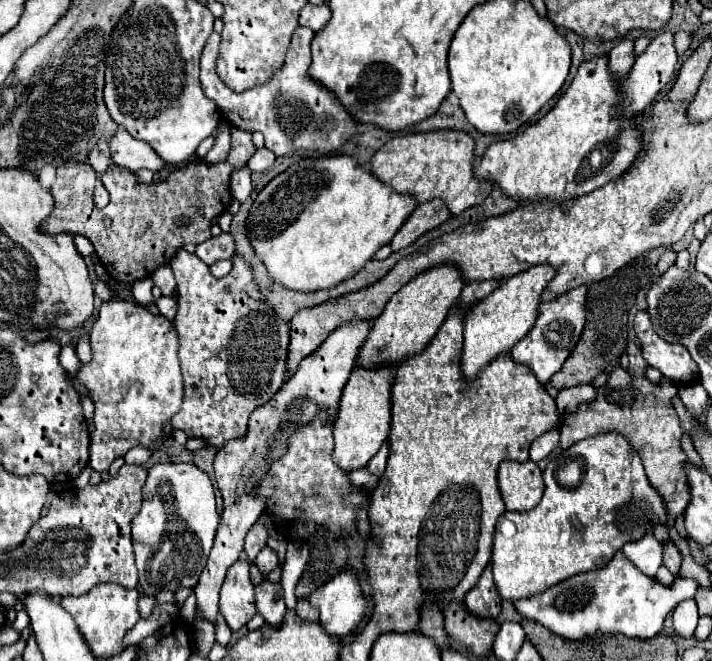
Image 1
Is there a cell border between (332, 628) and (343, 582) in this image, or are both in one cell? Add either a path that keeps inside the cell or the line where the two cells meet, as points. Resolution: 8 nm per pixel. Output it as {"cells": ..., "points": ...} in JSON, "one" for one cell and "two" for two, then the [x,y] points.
{"cells":"one","points":[[343,605]]}

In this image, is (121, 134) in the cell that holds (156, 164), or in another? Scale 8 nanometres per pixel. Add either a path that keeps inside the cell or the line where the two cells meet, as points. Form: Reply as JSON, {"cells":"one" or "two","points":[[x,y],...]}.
{"cells":"one","points":[[137,149]]}

